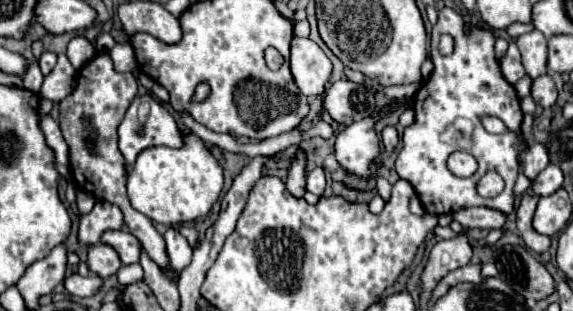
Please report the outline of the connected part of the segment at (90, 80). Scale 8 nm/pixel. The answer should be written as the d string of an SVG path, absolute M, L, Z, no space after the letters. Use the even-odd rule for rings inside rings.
M99 53L85 69L79 71L77 87L75 91L65 97L65 101L59 103L61 109L61 131L69 145L69 161L75 183L93 193L97 199L109 201L113 205L119 205L123 211L125 225L129 227L129 233L135 235L149 257L161 267L167 267L167 253L165 253L165 241L159 235L159 231L153 227L153 221L131 207L125 191L127 181L127 169L125 159L121 157L117 149L117 127L123 121L125 111L129 109L133 97L137 95L137 81L131 73L119 73L113 69L113 61L107 53Z

